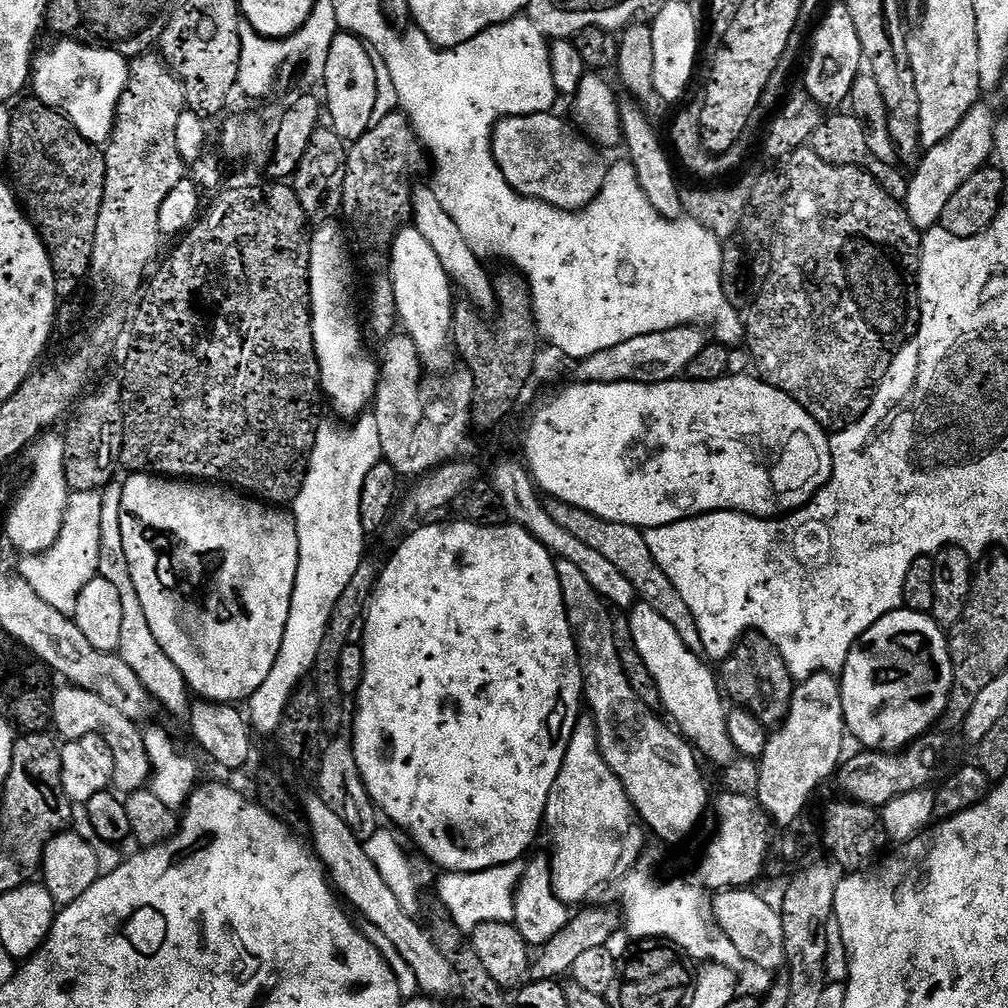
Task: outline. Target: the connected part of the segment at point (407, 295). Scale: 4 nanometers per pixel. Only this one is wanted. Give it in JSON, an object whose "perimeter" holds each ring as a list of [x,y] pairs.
{"perimeter":[[[405,226],[397,232],[390,253],[390,271],[396,299],[396,315],[403,331],[418,350],[421,365],[428,370],[448,367],[452,356],[454,360],[454,352],[450,347],[454,285],[448,279],[446,270],[442,270],[438,254],[434,254],[433,248],[426,243],[426,238],[422,238],[422,234],[418,234],[416,227]]]}

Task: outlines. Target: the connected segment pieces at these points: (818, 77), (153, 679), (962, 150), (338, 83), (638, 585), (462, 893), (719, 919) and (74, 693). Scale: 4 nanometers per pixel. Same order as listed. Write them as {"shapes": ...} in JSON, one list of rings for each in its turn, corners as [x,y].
{"shapes":[[[[839,2],[833,3],[828,17],[817,26],[816,33],[812,36],[812,53],[808,56],[808,69],[804,72],[804,84],[808,87],[805,88],[806,94],[821,109],[839,109],[836,107],[851,97],[852,87],[861,76],[864,63],[862,42],[858,42],[858,30],[854,30],[854,21]]],[[[113,482],[103,489],[102,495],[102,546],[98,554],[98,573],[106,582],[114,582],[118,594],[122,597],[122,642],[118,649],[119,656],[126,666],[138,674],[142,686],[152,695],[153,701],[160,704],[168,712],[187,713],[190,708],[190,689],[184,680],[182,670],[170,662],[166,650],[158,646],[158,638],[154,638],[154,630],[150,630],[150,622],[146,622],[146,610],[142,610],[142,598],[138,598],[138,590],[134,590],[134,578],[130,578],[130,562],[126,562],[126,545],[122,543],[122,487]]],[[[975,104],[970,114],[966,114],[962,122],[958,122],[958,130],[954,130],[950,138],[938,142],[938,146],[927,149],[915,165],[916,173],[911,173],[908,182],[908,196],[902,201],[915,228],[927,230],[937,227],[942,210],[946,208],[946,202],[950,202],[950,198],[954,196],[954,190],[958,190],[958,186],[962,186],[962,182],[966,182],[970,174],[974,174],[992,160],[998,116],[995,116],[986,104]]],[[[340,32],[334,38],[329,60],[326,62],[322,88],[326,97],[326,116],[327,119],[328,116],[332,119],[330,127],[345,142],[362,138],[362,134],[366,134],[377,119],[376,99],[380,96],[380,84],[376,81],[376,68],[378,72],[378,64],[373,53],[360,37]]],[[[549,499],[546,504],[550,518],[562,526],[562,530],[568,531],[573,538],[578,538],[585,546],[590,546],[597,554],[603,554],[613,566],[626,574],[626,582],[634,586],[637,597],[645,604],[650,606],[650,610],[658,610],[674,630],[678,630],[678,638],[697,654],[703,653],[702,634],[698,634],[698,622],[694,622],[694,614],[690,614],[690,606],[682,602],[682,594],[674,590],[674,582],[662,574],[662,566],[654,562],[654,554],[650,554],[650,546],[646,546],[646,538],[643,531],[634,526],[626,526],[622,522],[606,522],[578,506],[570,506],[561,500]]],[[[503,864],[481,872],[444,872],[436,884],[436,896],[439,903],[450,914],[455,924],[465,932],[472,933],[482,922],[515,921],[514,898],[516,887],[524,873],[524,864]]],[[[729,888],[717,891],[711,897],[710,911],[717,926],[726,934],[726,938],[730,938],[745,963],[772,974],[780,970],[786,962],[786,938],[782,938],[782,918],[773,905],[771,908],[758,893],[752,891],[756,890]]],[[[57,687],[52,694],[52,723],[55,731],[61,737],[64,735],[65,741],[77,740],[89,734],[102,736],[114,754],[112,784],[124,794],[145,787],[152,775],[152,763],[144,745],[144,732],[136,729],[139,728],[137,721],[126,718],[122,710],[110,706],[110,702],[98,698],[98,694],[90,694],[81,688],[63,687]]]]}

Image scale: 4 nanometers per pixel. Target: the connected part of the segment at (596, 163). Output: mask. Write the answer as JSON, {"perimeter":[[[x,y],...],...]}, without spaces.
{"perimeter":[[[535,112],[529,116],[508,116],[505,120],[499,120],[492,130],[492,153],[498,170],[502,170],[502,178],[506,178],[508,185],[518,195],[543,200],[555,208],[575,212],[577,208],[585,208],[600,193],[606,182],[609,165],[604,164],[600,157],[600,148],[585,139],[568,120],[569,125],[556,115],[552,112]]]}

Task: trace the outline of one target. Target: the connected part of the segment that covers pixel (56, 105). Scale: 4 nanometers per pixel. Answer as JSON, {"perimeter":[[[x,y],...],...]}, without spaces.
{"perimeter":[[[60,38],[57,41],[49,52],[41,51],[35,57],[30,77],[31,91],[36,91],[33,92],[35,99],[66,116],[86,139],[94,144],[107,145],[116,126],[116,111],[120,106],[120,99],[130,83],[129,61],[122,54],[109,48],[97,48],[95,44],[82,44],[71,38]]]}

